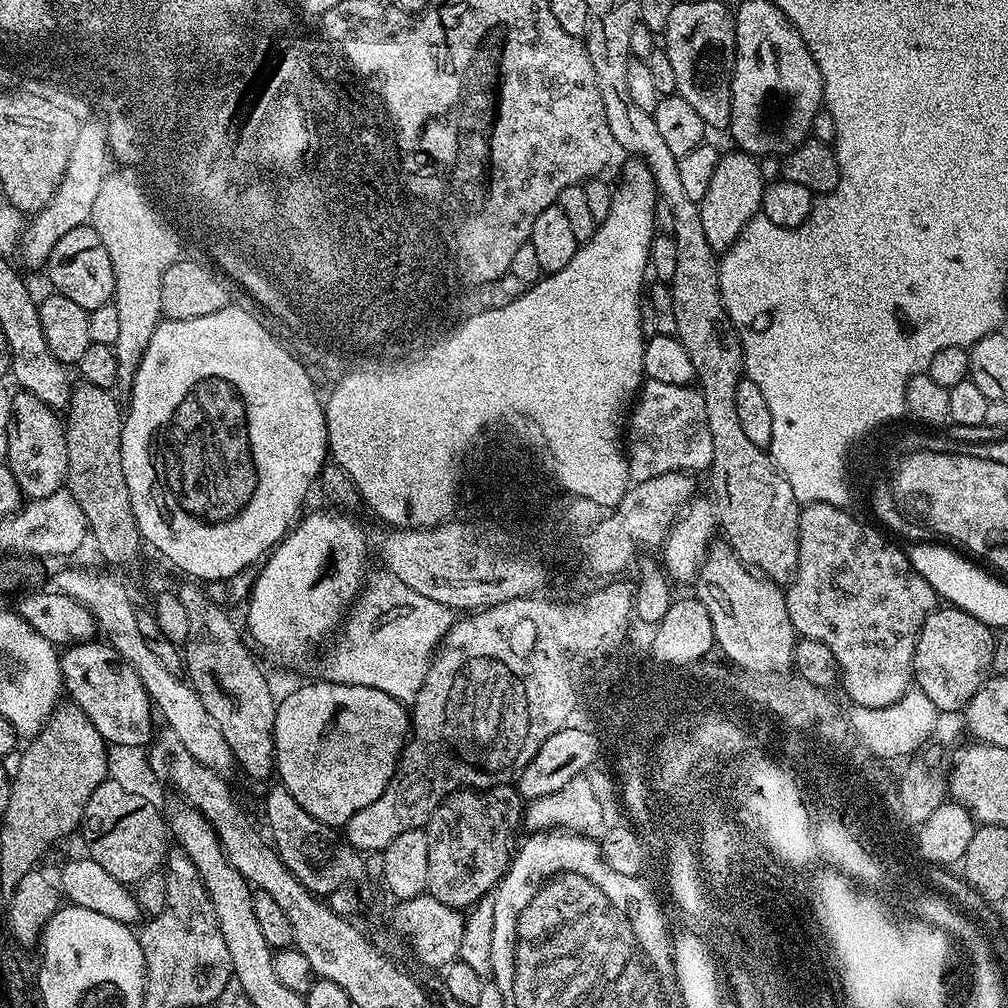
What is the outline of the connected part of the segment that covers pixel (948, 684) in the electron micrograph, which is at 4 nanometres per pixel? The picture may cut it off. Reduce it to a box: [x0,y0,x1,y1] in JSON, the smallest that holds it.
[912,606,996,705]

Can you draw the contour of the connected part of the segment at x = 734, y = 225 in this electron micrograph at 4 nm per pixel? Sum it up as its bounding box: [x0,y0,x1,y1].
[699,150,766,250]

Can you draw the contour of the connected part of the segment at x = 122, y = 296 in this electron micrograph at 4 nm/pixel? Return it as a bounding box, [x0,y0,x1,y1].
[90,174,181,394]

